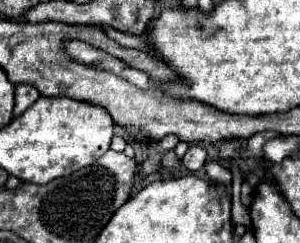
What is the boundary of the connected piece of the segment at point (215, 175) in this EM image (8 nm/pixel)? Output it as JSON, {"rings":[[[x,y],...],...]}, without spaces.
{"rings":[[[207,161],[207,163],[205,163],[205,173],[207,173],[211,179],[219,181],[219,183],[231,183],[231,173],[229,173],[223,165],[219,165],[219,163],[215,163],[215,161]]]}

